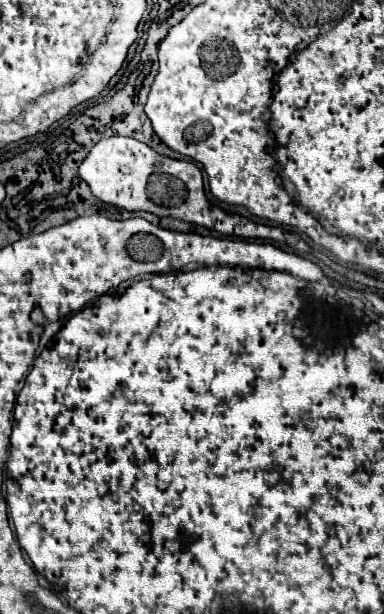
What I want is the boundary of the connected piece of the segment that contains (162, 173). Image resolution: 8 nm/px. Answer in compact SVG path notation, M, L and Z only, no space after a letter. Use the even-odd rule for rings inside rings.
M131 137L101 139L87 153L79 165L81 179L91 187L93 195L105 203L123 207L127 211L149 211L157 217L173 217L189 221L229 237L241 239L269 239L285 243L283 229L273 225L253 223L239 215L229 215L219 207L211 207L203 193L203 175L191 161L177 161L155 153L149 145Z

